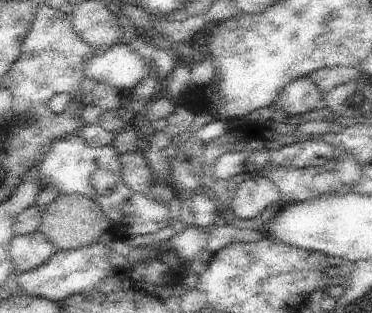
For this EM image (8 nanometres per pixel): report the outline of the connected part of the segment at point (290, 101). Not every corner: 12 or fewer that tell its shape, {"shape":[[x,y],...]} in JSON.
{"shape":[[309,77],[290,82],[277,104],[290,114],[307,114],[324,100]]}

